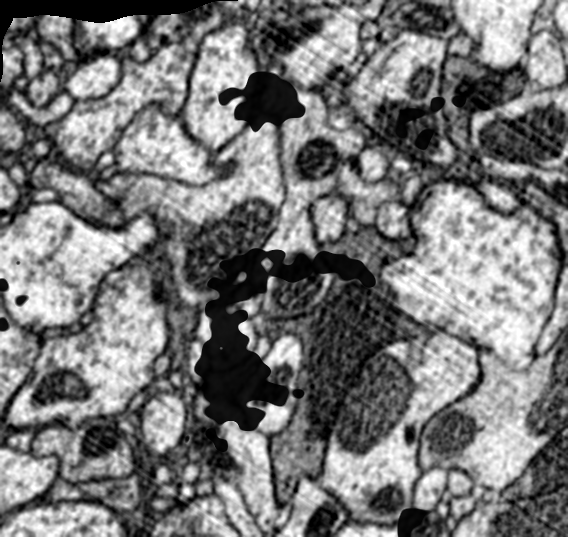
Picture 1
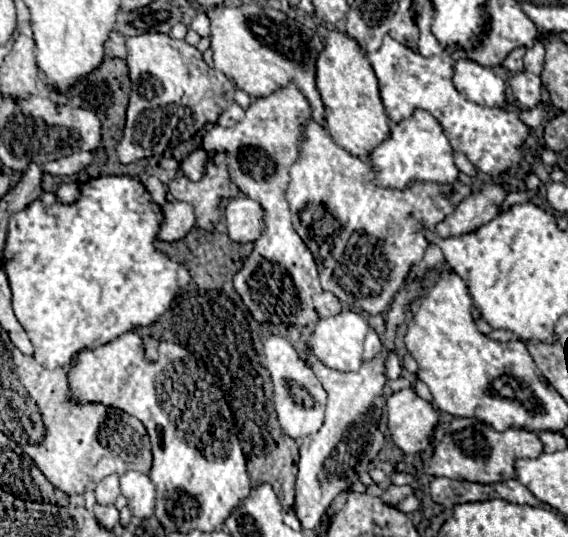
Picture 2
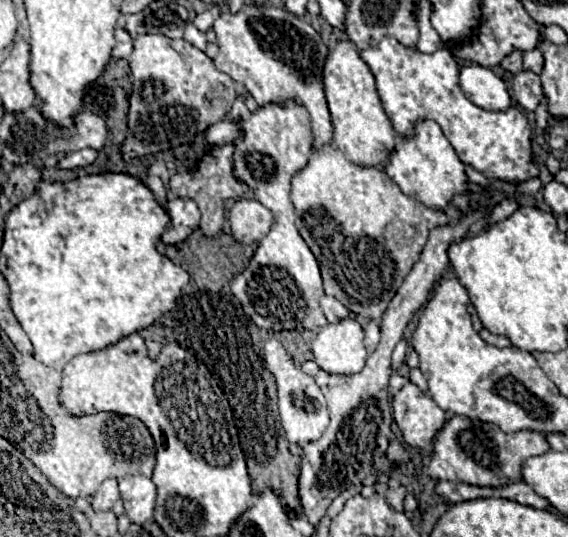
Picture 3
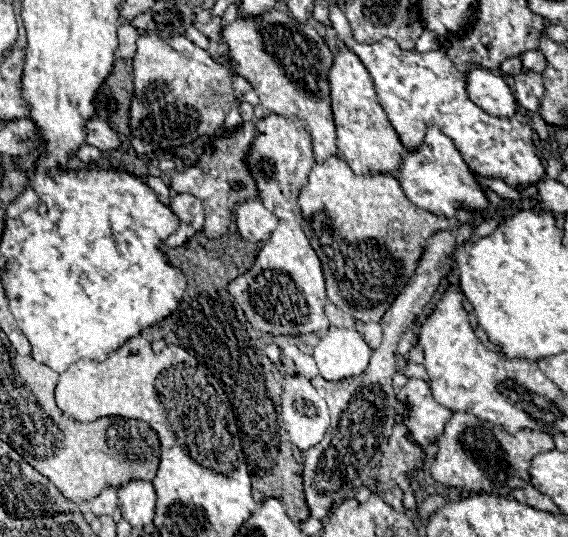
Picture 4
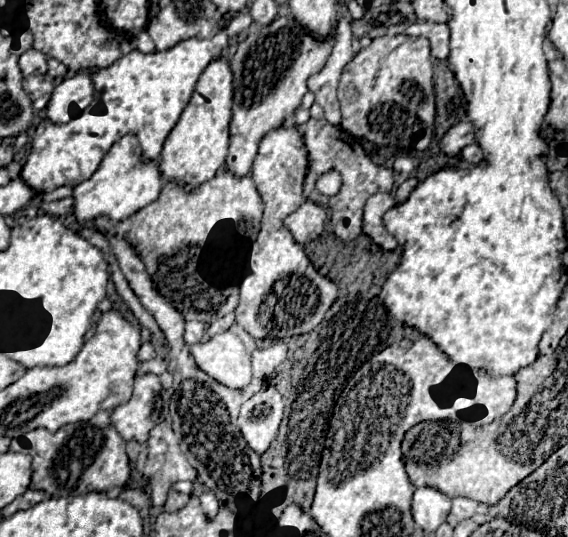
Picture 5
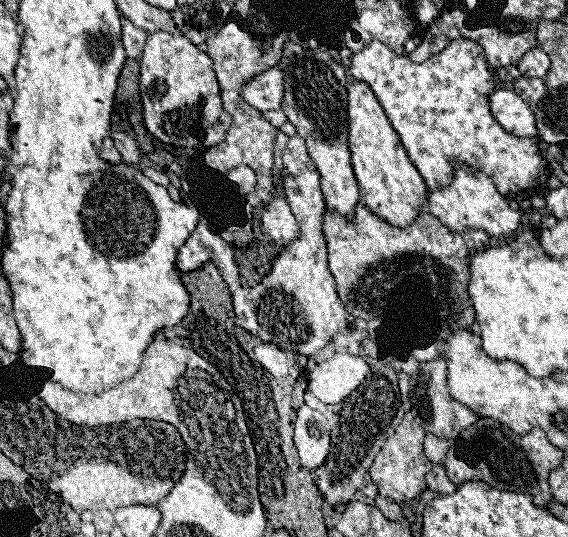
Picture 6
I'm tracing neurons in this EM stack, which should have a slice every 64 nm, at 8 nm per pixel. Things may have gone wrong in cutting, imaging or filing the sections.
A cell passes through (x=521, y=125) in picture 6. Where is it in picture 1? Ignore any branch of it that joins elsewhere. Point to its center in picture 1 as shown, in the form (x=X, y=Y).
(x=94, y=78)

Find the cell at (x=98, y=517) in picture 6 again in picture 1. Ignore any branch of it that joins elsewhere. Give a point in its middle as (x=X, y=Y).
(x=458, y=484)

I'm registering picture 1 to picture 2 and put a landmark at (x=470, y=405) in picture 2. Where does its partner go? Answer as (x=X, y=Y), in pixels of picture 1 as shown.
(x=97, y=405)

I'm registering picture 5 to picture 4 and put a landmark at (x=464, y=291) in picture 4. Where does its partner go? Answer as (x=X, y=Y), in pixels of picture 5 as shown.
(x=103, y=291)

